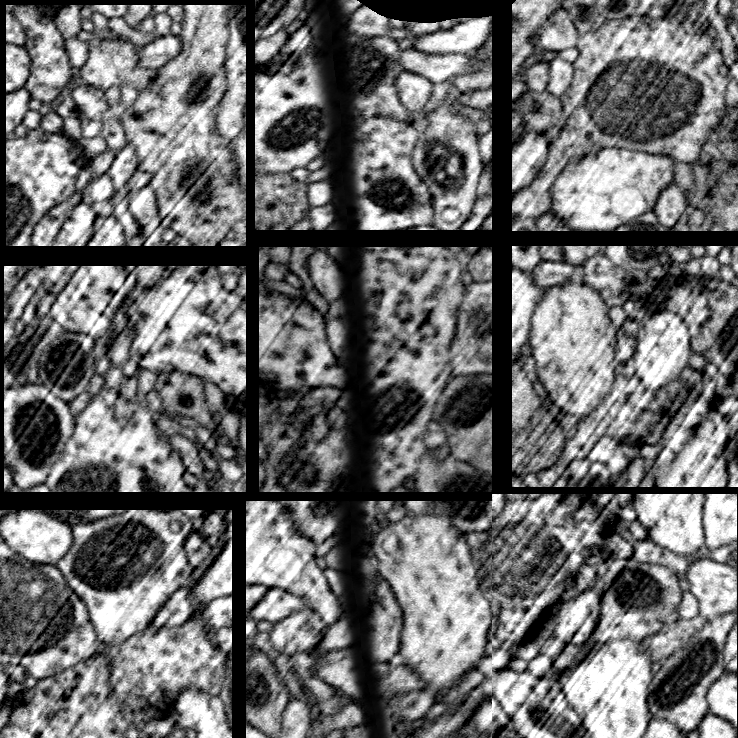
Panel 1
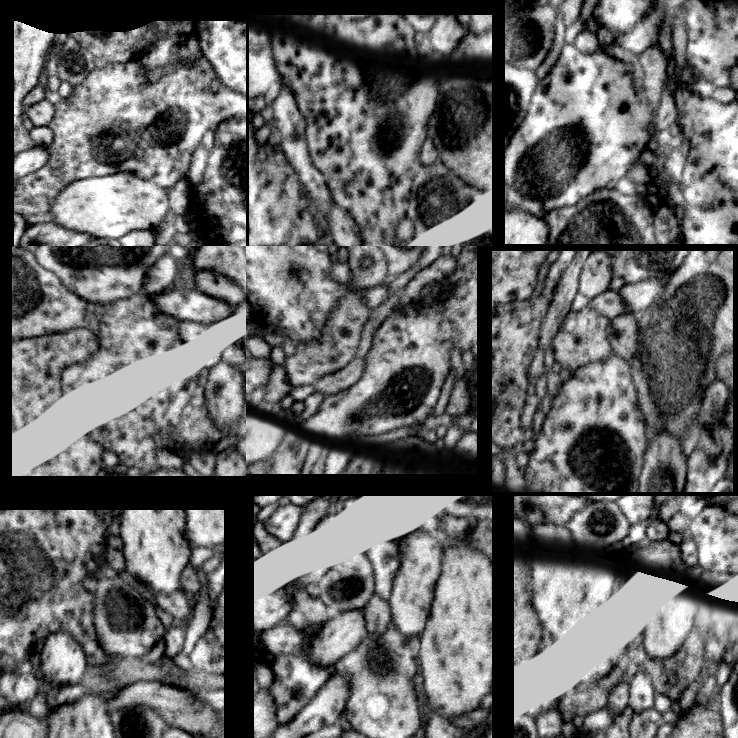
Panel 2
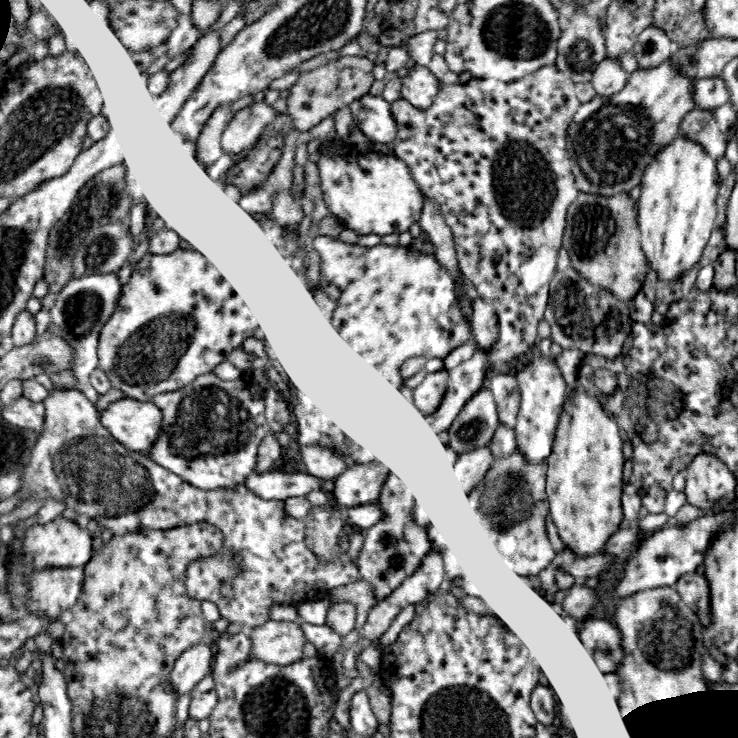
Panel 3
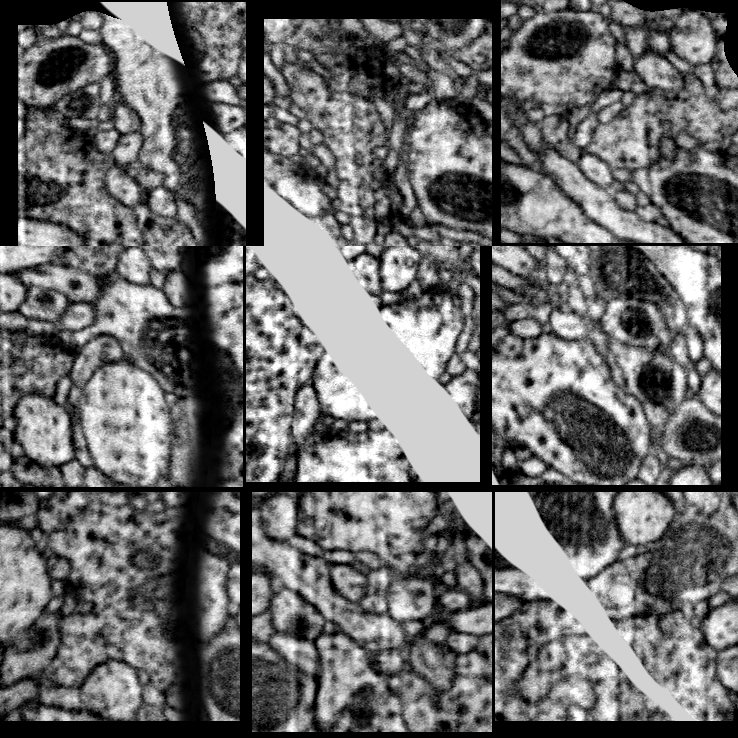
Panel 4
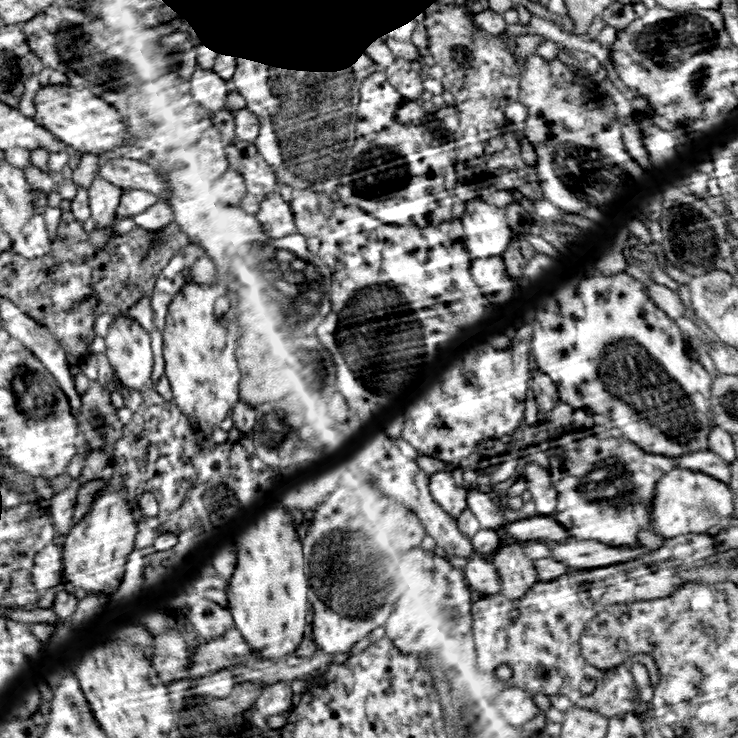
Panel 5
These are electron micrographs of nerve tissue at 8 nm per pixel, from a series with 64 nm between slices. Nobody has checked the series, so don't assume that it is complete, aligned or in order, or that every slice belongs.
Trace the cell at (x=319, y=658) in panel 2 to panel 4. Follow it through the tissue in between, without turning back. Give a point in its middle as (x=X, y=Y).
(x=302, y=653)

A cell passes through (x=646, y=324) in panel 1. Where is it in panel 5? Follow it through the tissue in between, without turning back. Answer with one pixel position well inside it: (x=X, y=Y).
(x=129, y=348)

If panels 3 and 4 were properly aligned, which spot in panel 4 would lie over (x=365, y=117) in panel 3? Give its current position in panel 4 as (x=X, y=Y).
(x=402, y=265)

